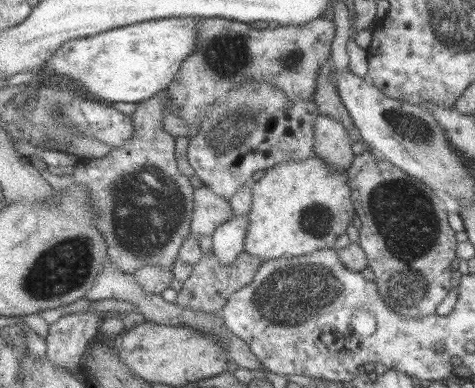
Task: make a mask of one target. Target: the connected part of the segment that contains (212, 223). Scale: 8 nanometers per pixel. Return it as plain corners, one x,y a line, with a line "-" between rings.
206,185
199,187
194,193
196,207
191,235
195,238
199,234
213,236
216,228
233,216
234,208
229,199
220,197

